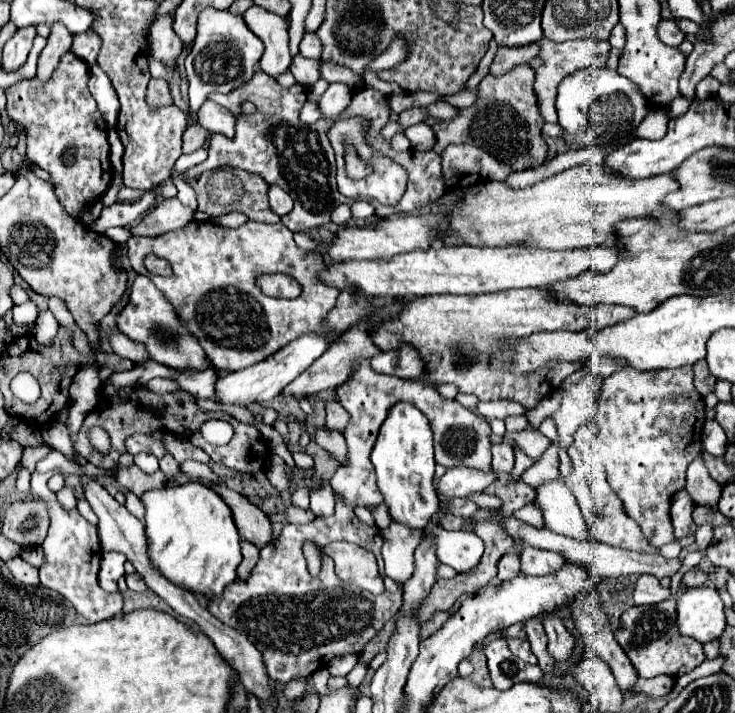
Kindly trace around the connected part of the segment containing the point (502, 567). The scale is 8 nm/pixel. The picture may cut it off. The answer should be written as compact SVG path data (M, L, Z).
M506 552L498 562L498 580L512 580L520 572L520 558L512 552Z

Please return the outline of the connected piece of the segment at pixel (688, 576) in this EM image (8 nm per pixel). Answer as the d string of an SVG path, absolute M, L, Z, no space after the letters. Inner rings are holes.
M692 568L682 576L682 584L686 588L696 588L696 586L704 586L708 582L708 572L700 570L700 568Z

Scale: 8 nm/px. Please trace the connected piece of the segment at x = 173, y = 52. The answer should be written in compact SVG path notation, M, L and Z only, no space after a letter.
M170 14L156 20L156 24L150 30L148 46L152 58L160 60L168 68L176 68L176 60L182 52L182 42L178 40L178 36L174 36Z

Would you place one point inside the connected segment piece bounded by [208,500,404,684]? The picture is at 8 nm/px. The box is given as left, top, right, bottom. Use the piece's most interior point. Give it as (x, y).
(299, 622)

